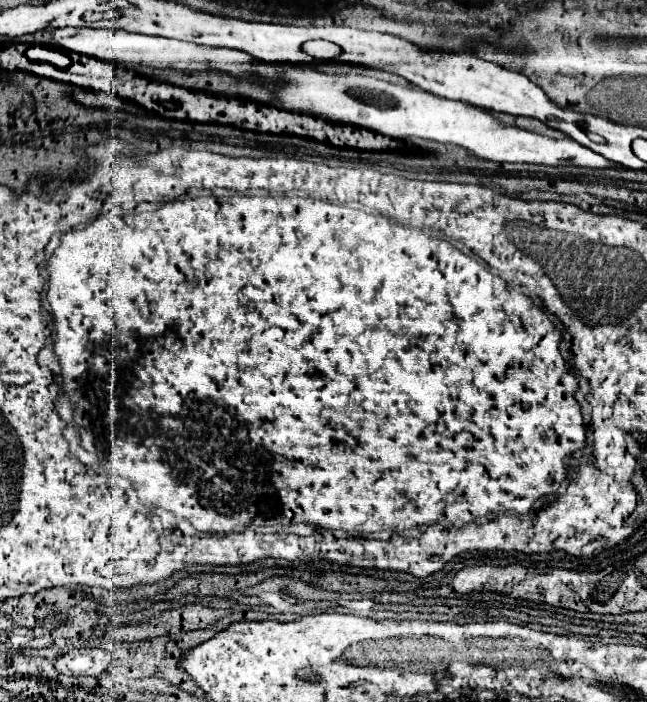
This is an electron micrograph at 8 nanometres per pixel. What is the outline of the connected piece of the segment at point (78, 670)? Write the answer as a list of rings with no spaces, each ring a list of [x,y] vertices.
[[[79,647],[71,649],[55,659],[55,669],[61,675],[87,675],[87,677],[99,677],[109,669],[113,661],[111,651],[105,651],[101,647]]]

